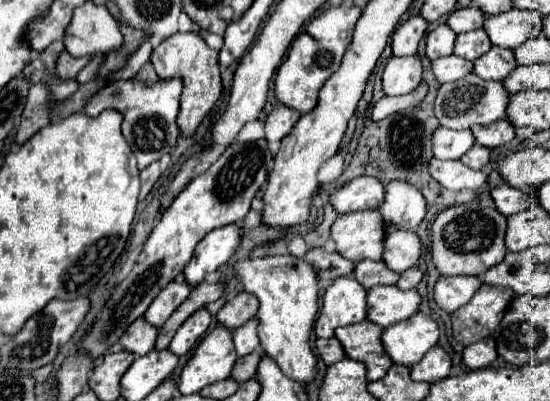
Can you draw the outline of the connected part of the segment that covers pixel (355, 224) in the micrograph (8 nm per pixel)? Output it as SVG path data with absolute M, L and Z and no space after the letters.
M357 211L339 215L331 227L331 239L337 245L337 253L345 259L359 263L363 259L381 261L385 225L379 211Z

